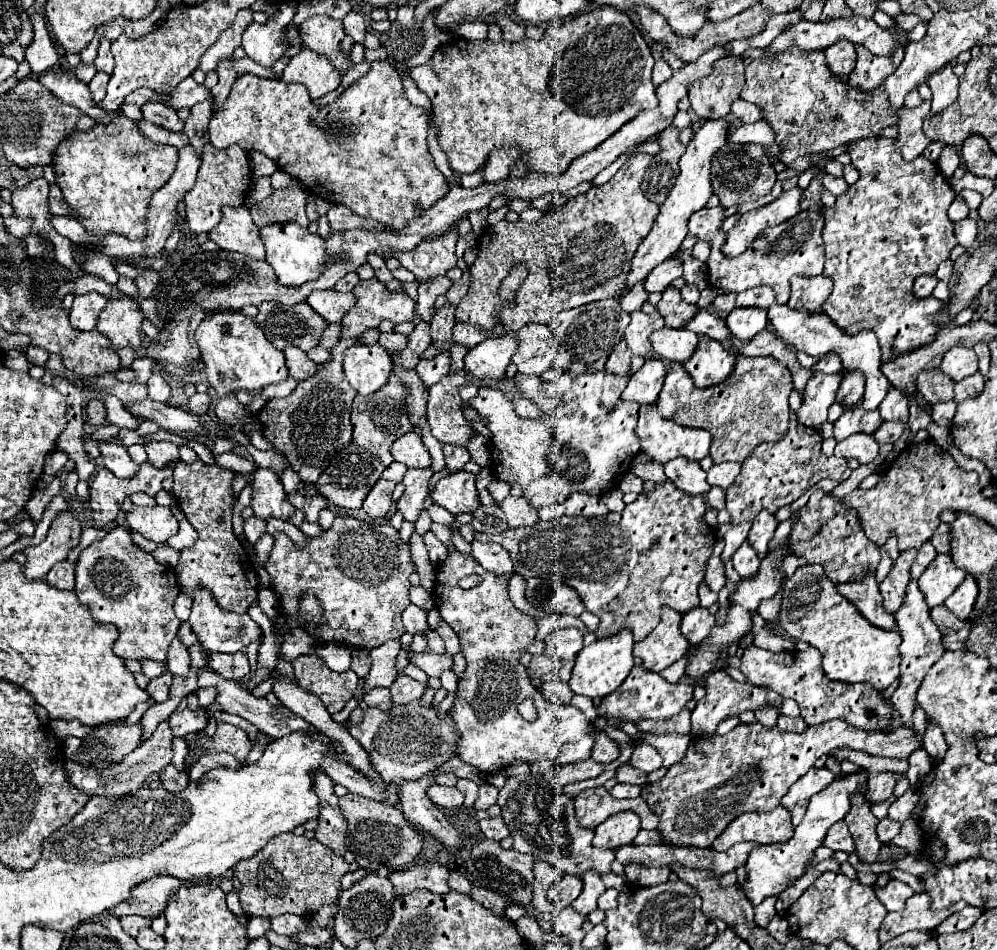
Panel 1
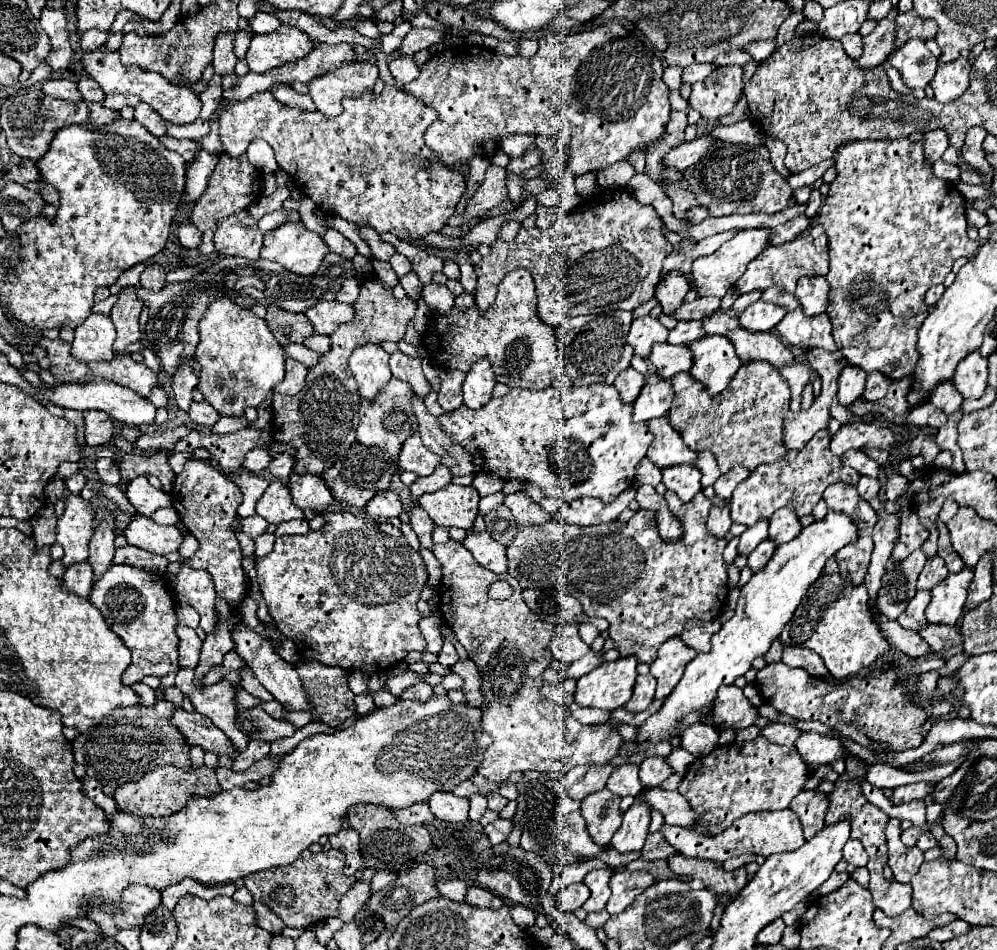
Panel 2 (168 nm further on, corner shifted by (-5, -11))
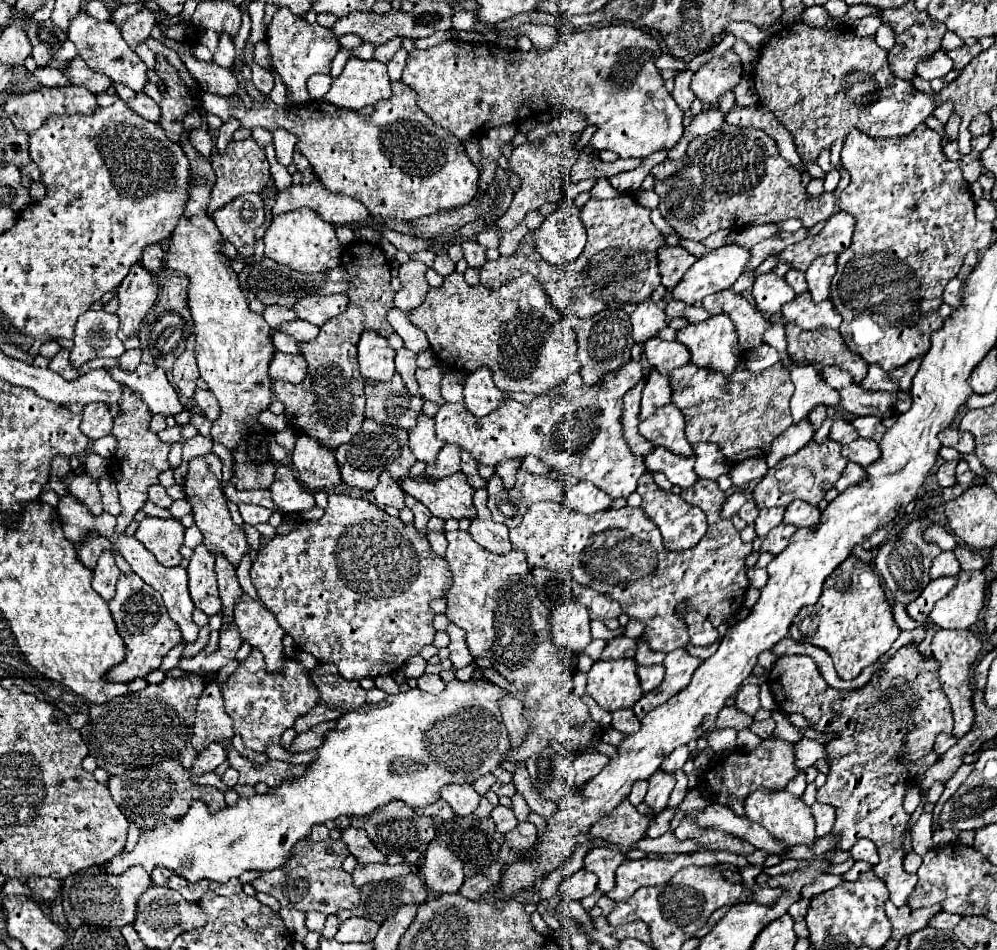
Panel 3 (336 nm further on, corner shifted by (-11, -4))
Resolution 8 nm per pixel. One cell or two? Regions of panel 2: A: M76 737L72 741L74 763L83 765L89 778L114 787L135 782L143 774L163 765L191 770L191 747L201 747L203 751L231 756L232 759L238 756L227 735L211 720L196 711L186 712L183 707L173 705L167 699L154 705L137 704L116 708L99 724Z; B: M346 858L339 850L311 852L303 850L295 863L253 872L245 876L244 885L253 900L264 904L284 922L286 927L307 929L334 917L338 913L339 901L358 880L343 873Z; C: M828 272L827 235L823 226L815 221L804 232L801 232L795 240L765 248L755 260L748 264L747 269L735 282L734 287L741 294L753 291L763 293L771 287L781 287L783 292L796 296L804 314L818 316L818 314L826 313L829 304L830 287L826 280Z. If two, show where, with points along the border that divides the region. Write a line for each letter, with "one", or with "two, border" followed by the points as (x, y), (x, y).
A: two, border (176, 706), (171, 712), (169, 722), (192, 746)
B: one
C: two, border (825, 277), (822, 275), (802, 276), (795, 284), (794, 293)

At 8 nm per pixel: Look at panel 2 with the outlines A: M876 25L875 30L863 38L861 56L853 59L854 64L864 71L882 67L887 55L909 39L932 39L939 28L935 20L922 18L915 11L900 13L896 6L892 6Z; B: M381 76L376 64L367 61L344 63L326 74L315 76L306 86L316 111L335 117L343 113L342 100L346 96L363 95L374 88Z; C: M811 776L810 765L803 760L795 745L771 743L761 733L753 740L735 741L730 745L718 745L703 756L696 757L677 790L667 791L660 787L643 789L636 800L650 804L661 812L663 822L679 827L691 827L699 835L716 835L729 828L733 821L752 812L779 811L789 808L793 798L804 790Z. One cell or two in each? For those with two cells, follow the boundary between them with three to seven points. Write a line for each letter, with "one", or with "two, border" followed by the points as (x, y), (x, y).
A: two, border (899, 12), (895, 19), (896, 46)
B: one
C: two, border (677, 789), (687, 800), (690, 810), (696, 817), (693, 827)

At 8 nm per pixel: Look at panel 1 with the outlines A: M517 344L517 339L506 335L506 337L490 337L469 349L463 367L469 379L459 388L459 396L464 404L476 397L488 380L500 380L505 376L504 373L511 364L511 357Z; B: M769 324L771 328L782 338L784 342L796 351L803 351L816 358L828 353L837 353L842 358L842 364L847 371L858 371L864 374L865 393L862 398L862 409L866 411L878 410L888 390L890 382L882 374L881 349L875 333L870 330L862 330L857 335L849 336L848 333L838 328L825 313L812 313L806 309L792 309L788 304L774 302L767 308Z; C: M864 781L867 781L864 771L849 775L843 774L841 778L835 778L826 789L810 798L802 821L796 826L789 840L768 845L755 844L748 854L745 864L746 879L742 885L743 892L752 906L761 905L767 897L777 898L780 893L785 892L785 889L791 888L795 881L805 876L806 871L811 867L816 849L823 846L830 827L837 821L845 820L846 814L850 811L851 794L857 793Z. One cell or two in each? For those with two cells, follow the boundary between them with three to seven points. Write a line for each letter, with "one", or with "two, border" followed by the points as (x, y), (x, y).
A: one
B: one
C: one

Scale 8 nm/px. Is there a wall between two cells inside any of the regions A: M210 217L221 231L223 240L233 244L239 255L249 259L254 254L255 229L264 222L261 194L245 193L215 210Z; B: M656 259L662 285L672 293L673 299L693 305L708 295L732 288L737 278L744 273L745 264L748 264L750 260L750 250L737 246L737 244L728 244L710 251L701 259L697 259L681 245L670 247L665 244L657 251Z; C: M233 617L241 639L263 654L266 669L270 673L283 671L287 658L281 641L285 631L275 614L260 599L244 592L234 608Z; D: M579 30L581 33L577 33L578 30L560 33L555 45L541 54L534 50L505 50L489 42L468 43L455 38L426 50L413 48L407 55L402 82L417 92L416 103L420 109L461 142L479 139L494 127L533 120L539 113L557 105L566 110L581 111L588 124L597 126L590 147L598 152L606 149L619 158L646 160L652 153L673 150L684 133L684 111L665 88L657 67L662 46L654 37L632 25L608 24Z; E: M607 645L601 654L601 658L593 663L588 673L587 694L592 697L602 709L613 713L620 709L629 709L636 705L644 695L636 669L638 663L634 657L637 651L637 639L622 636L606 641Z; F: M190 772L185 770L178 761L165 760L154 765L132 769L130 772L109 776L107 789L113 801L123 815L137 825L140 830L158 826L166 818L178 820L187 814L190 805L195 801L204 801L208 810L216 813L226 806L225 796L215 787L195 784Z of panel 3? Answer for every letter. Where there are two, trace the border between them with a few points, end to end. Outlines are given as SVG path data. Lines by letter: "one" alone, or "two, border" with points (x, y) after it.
A: one
B: two, border (697, 259), (680, 277), (672, 292)
C: one
D: one
E: two, border (633, 659), (621, 657), (599, 660)
F: one

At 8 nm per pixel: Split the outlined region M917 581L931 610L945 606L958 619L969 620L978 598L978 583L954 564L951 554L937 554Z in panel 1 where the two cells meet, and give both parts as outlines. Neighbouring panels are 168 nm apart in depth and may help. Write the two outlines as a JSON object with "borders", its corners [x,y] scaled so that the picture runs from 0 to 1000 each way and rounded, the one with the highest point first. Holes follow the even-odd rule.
{"borders":[[[[940,583],[920,611],[931,639],[935,642],[936,639],[947,638],[949,631],[959,622],[969,604],[957,594],[954,583]]],[[[969,604],[969,607],[963,617],[959,619],[959,622],[949,631],[947,638],[955,646],[959,647],[961,652],[972,653],[974,648],[974,643],[978,634],[980,633],[982,624],[982,618],[977,606],[974,604]]]]}

